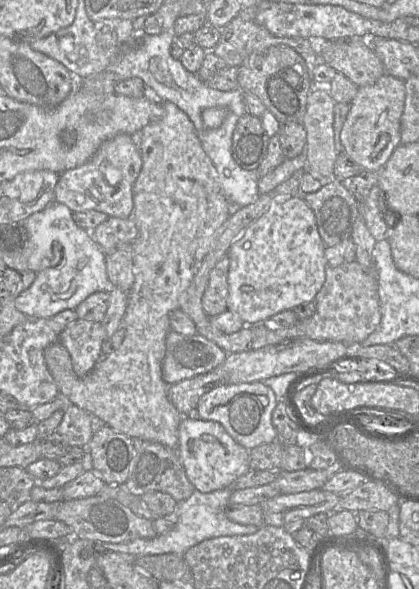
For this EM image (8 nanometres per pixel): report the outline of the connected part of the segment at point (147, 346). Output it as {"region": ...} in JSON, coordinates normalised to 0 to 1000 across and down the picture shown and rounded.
{"region":[[[389,173],[389,197],[358,207],[332,224],[332,255],[339,285],[317,314],[317,375],[329,401],[315,413],[320,480],[303,504],[294,540],[296,577],[277,596],[243,604],[220,630],[198,642],[179,635],[167,601],[141,579],[107,591],[105,608],[138,657],[141,672],[153,676],[158,686],[184,689],[236,711],[251,723],[313,745],[365,749],[422,766],[425,727],[437,708],[403,681],[403,655],[387,642],[394,579],[408,562],[403,531],[427,523],[432,499],[456,482],[520,392],[549,368],[558,351],[535,331],[518,289],[489,260],[458,205],[418,177]]]}

